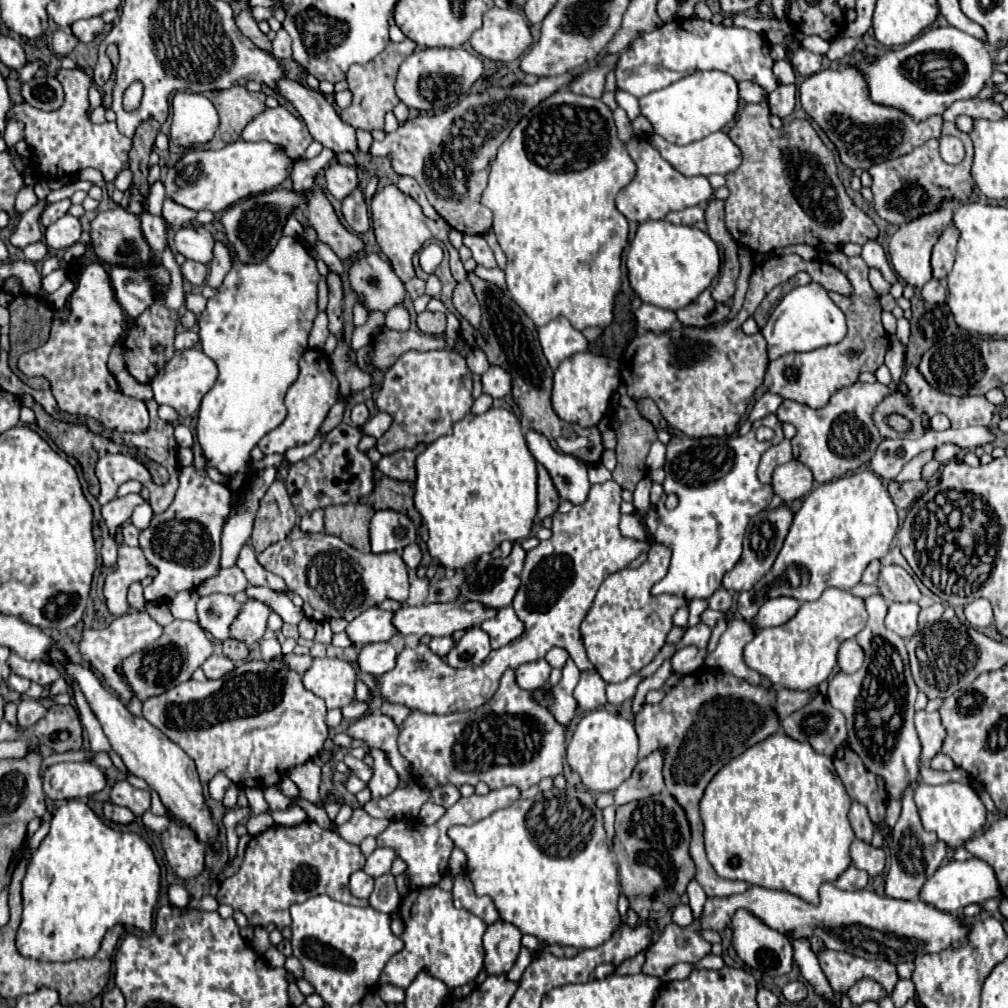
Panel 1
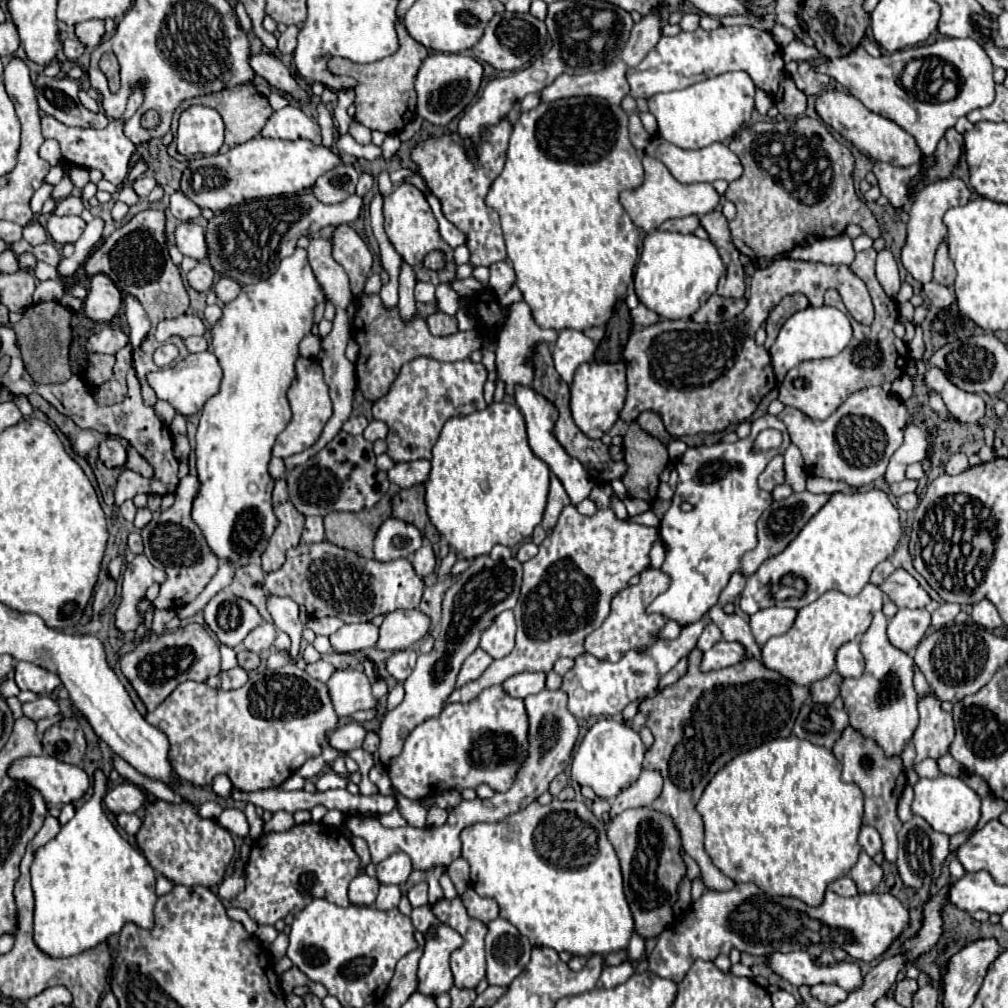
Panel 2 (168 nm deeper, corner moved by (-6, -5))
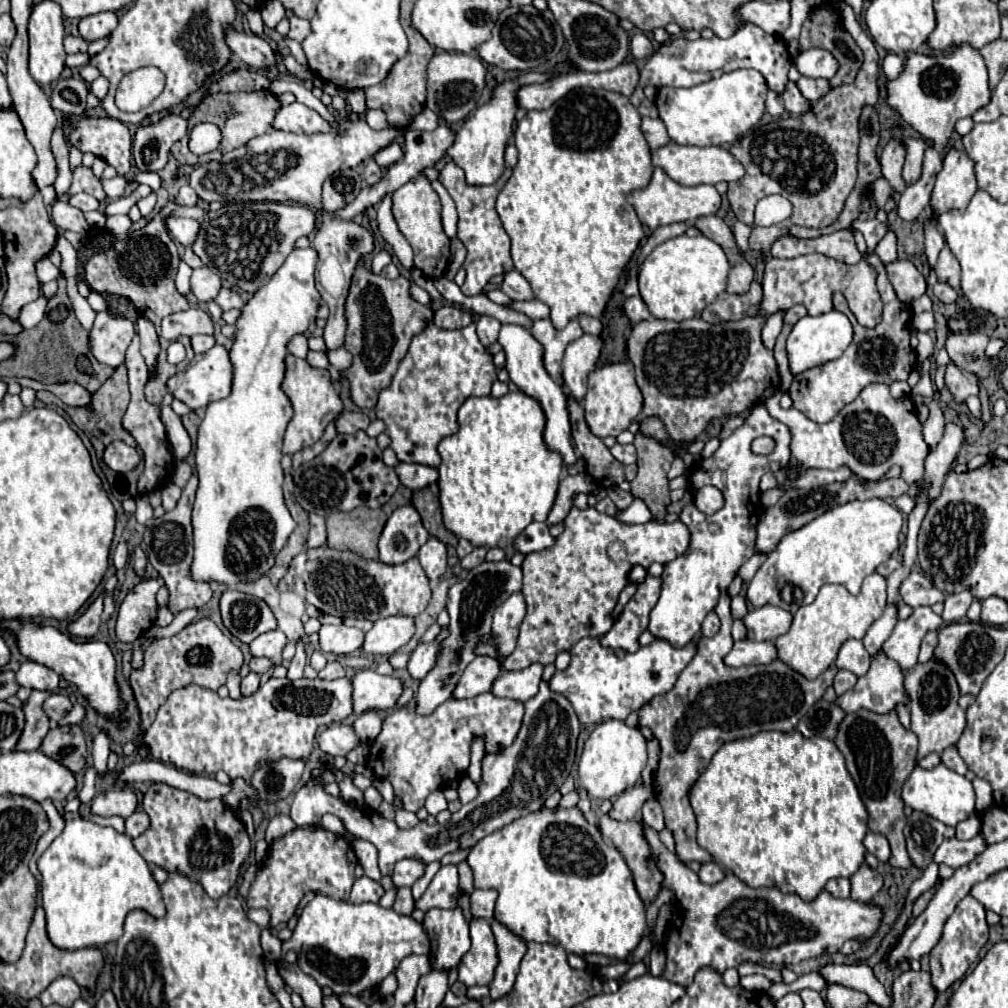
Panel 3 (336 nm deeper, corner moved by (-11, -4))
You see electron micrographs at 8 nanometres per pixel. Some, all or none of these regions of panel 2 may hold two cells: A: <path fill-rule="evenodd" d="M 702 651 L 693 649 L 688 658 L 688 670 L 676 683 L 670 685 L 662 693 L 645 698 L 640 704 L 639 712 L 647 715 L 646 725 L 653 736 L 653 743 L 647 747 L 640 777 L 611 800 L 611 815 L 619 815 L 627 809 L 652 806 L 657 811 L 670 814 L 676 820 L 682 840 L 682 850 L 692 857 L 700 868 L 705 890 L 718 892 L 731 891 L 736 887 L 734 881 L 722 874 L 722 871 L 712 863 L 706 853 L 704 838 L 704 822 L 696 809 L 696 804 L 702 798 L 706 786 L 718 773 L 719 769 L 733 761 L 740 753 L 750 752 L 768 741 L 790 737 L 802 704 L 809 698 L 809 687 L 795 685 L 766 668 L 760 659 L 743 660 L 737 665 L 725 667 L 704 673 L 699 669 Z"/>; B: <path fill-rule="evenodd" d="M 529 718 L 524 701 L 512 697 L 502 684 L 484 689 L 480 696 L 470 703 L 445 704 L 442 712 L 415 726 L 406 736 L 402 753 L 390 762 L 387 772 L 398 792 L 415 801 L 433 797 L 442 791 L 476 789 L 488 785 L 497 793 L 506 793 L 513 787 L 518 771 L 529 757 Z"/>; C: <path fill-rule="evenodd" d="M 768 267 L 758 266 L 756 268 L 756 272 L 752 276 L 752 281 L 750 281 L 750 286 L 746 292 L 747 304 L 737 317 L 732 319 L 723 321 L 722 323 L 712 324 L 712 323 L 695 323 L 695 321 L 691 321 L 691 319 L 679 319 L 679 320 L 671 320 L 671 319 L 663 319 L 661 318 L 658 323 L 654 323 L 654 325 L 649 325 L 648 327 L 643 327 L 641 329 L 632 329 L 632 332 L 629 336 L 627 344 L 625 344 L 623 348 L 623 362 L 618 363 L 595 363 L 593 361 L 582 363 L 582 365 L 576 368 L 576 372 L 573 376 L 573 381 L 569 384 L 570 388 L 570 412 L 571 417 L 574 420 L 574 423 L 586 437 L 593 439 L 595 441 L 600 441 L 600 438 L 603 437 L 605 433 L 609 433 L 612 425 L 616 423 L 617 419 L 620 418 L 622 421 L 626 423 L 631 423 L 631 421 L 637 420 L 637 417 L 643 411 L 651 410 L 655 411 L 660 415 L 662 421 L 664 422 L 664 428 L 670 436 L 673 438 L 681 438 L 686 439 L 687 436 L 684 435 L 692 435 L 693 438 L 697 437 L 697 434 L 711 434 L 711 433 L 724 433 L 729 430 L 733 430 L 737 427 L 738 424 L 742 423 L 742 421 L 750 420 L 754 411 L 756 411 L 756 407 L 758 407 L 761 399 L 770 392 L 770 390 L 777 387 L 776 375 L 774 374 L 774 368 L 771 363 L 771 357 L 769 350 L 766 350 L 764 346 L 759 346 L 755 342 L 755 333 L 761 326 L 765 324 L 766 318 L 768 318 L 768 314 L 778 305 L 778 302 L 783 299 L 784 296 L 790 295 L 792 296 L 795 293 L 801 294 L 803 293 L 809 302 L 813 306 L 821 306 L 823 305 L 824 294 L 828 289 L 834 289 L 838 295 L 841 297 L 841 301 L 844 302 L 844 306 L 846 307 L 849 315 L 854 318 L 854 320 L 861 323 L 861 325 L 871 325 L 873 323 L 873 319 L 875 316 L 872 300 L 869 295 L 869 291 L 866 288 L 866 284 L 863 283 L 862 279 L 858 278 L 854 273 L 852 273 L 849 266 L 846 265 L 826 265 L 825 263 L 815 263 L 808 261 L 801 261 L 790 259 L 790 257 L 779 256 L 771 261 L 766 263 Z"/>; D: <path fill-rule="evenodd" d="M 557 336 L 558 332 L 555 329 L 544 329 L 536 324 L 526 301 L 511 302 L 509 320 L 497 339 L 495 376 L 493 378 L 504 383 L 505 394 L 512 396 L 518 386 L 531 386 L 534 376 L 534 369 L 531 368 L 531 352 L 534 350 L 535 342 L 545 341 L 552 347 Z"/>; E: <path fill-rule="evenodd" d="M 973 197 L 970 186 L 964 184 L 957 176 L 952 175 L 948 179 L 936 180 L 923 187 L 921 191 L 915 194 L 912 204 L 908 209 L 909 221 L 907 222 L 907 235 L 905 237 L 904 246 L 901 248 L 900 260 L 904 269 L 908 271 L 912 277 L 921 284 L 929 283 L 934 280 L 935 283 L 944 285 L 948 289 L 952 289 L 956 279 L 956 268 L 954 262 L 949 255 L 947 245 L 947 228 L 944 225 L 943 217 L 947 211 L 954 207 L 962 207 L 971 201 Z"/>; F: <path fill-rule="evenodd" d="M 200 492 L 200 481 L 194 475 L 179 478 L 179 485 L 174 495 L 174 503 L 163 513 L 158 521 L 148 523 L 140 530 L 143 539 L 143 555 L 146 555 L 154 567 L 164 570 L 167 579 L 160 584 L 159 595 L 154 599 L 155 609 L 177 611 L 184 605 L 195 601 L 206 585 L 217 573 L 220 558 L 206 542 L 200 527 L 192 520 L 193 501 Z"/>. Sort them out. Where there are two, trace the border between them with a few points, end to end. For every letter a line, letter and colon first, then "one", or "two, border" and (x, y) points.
A: two, border (643, 768), (656, 769), (662, 777), (661, 792), (651, 805)
B: one
C: two, border (624, 361), (626, 394), (622, 407), (619, 410), (619, 417)
D: one
E: two, border (945, 239), (935, 250), (932, 265), (933, 279)
F: one

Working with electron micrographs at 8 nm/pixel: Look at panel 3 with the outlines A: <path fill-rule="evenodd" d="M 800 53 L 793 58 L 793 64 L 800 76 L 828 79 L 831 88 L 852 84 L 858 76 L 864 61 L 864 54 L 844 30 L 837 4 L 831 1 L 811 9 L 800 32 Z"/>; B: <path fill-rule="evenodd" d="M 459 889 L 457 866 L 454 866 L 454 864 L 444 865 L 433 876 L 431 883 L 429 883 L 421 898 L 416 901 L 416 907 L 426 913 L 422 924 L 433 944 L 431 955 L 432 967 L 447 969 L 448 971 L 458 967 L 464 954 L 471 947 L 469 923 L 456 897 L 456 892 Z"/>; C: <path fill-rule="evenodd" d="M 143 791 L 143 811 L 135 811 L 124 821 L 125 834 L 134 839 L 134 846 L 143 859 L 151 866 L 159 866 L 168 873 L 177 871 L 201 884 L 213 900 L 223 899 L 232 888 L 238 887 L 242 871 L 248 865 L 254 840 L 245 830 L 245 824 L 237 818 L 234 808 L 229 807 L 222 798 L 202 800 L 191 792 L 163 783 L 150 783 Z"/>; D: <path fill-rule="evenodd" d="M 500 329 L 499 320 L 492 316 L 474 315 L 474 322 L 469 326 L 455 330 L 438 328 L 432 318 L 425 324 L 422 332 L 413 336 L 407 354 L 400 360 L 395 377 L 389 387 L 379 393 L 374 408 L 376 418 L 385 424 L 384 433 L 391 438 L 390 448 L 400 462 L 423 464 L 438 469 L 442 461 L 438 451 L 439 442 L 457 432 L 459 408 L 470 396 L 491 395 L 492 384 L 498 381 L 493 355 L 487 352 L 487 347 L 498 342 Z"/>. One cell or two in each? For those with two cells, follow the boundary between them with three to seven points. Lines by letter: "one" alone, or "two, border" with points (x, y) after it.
A: two, border (800, 51), (811, 47), (825, 49), (838, 64), (838, 68), (828, 79)
B: two, border (457, 904), (447, 908), (431, 907), (425, 912)
C: two, border (143, 811), (148, 815), (149, 825), (134, 839)
D: two, border (480, 316), (475, 323), (474, 329), (478, 340), (486, 348)

